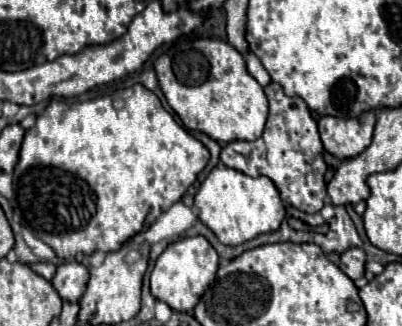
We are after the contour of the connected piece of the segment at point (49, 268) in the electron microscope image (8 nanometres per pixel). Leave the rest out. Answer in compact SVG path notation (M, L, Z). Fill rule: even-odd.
M35 263L35 265L31 265L31 269L35 271L35 273L39 273L41 277L45 277L45 279L53 279L53 275L55 275L55 271L57 271L57 265L53 265L53 263Z

